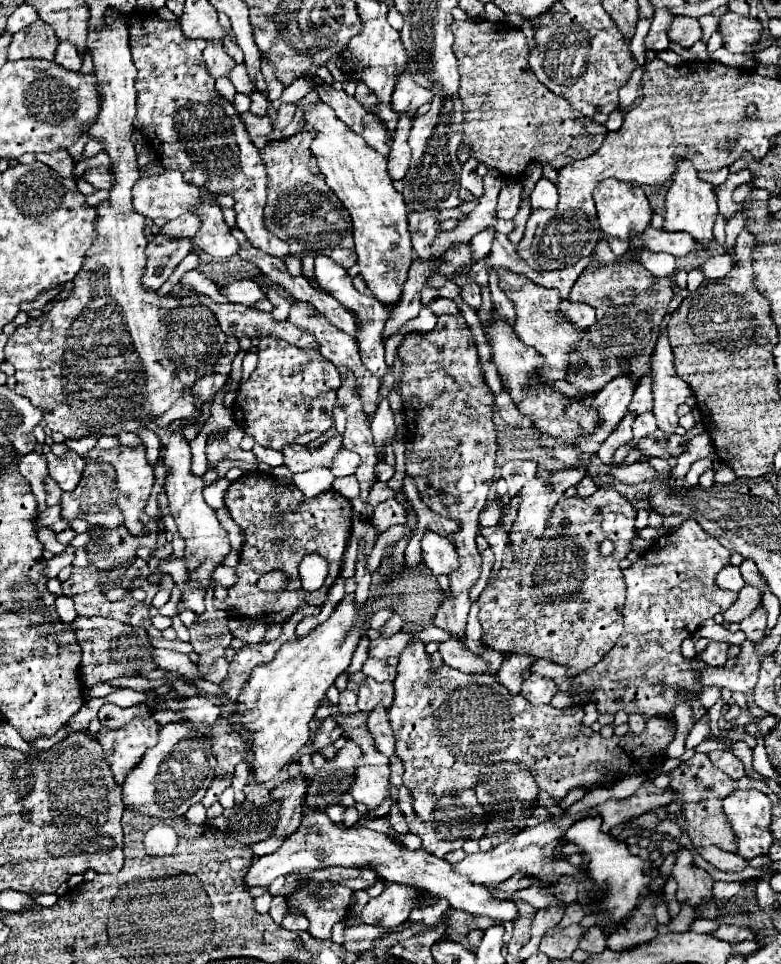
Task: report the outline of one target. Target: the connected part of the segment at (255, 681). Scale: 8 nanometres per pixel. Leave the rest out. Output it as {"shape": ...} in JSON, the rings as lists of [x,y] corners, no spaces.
{"shape":[[[347,593],[327,621],[295,641],[283,643],[273,661],[257,665],[251,671],[249,681],[237,699],[239,709],[235,713],[239,715],[241,729],[251,733],[249,743],[253,755],[249,763],[255,781],[265,783],[275,777],[309,741],[309,721],[315,717],[327,689],[349,667],[361,637],[365,637],[369,605],[371,601],[361,605],[355,603],[353,593]]]}

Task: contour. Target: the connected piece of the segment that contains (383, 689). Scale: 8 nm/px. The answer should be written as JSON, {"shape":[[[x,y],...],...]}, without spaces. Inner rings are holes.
{"shape":[[[363,679],[361,687],[359,687],[359,709],[361,711],[373,711],[375,705],[383,705],[385,709],[389,709],[389,705],[393,703],[393,685],[391,683],[377,683],[373,679]]]}

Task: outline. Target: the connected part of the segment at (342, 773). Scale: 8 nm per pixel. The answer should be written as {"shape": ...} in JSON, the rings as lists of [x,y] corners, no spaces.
{"shape":[[[347,739],[345,747],[339,749],[333,759],[327,759],[315,773],[305,797],[307,807],[327,809],[329,805],[337,805],[349,793],[353,785],[353,763],[361,757],[361,747],[353,739]]]}

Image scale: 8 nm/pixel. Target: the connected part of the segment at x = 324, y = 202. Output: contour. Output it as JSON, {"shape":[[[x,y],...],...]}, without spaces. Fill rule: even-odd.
{"shape":[[[271,141],[261,153],[267,167],[267,207],[265,225],[283,241],[293,243],[291,253],[317,251],[335,259],[341,267],[355,265],[357,255],[353,247],[353,221],[345,207],[325,183],[317,169],[317,159],[309,149],[287,149],[287,141]]]}

